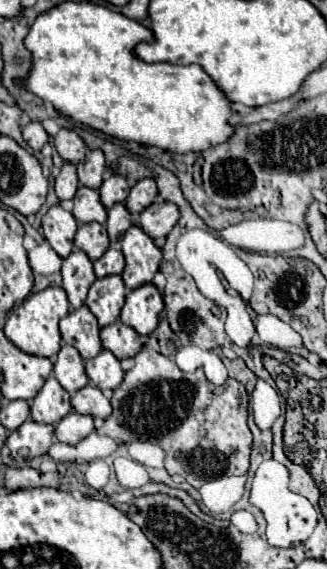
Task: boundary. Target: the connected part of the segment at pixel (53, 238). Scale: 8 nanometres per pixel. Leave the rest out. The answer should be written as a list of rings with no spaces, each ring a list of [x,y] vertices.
[[[59,204],[51,206],[49,212],[43,216],[43,234],[55,252],[67,258],[73,250],[73,238],[77,232],[77,220],[71,212],[63,210]]]

